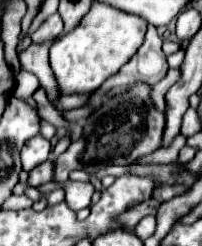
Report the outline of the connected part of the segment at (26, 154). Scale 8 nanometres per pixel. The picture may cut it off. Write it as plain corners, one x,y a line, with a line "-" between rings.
41,135
29,139
23,149
21,149
21,161
23,161
23,169
31,171
33,167
41,165
41,161
45,161
49,157
51,145
47,139
43,139

